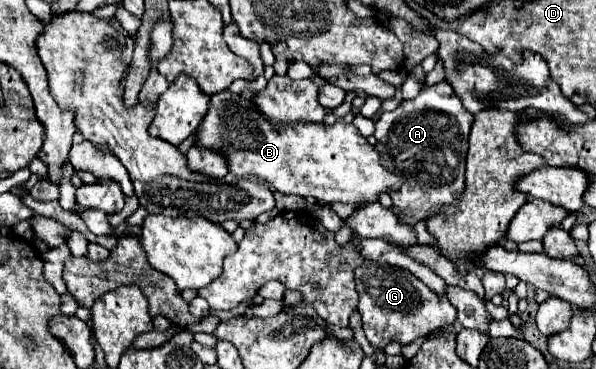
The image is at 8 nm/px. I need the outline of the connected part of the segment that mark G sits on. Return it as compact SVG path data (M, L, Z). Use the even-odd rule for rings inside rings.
M365 261L355 269L355 285L359 291L357 309L363 317L363 331L373 347L385 347L391 341L403 343L403 339L407 345L457 319L457 311L445 295L435 295L421 279L415 279L415 275L401 267Z

